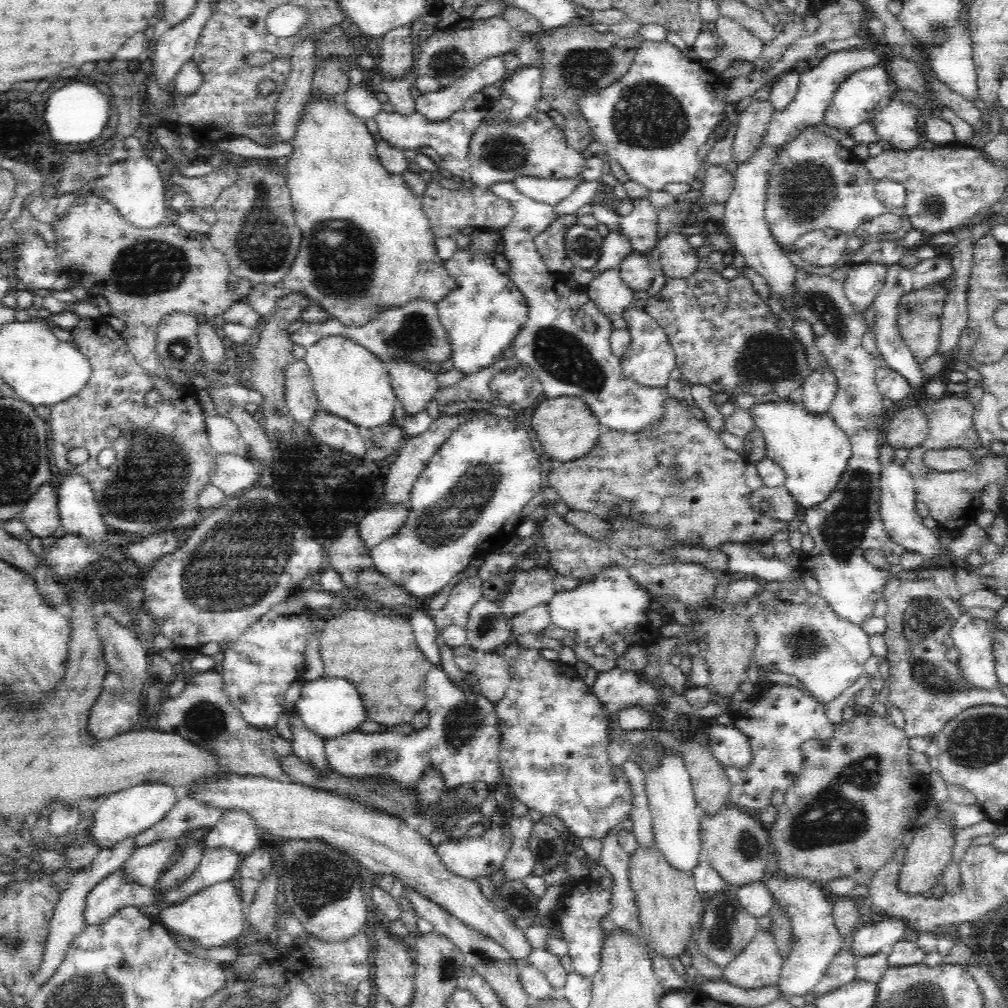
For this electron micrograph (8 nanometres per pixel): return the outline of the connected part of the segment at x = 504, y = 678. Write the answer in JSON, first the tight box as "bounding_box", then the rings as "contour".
{"bounding_box":[473,652,511,705],"contour":[[[498,652],[480,654],[473,672],[478,677],[477,685],[481,689],[481,695],[494,705],[501,702],[511,678],[509,662],[502,654]]]}

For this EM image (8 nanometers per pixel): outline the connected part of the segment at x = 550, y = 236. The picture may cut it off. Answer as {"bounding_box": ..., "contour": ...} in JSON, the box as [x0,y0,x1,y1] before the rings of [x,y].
{"bounding_box":[536,215,576,275],"contour":[[[575,215],[568,216],[564,220],[554,218],[550,228],[536,239],[538,252],[543,264],[556,275],[567,274],[572,268],[572,262],[567,258],[565,248],[566,230],[569,230],[576,222]]]}

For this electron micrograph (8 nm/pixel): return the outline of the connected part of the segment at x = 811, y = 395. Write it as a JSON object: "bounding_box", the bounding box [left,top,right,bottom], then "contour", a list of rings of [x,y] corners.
{"bounding_box":[801,364,837,412],"contour":[[[822,364],[816,370],[809,370],[803,382],[801,402],[813,412],[829,410],[837,391],[837,378],[831,366]]]}

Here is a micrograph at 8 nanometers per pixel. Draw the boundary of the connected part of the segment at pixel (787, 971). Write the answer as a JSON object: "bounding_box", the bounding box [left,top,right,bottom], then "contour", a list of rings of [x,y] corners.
{"bounding_box":[765,873,842,995],"contour":[[[773,873],[765,884],[773,894],[773,902],[783,906],[790,915],[793,935],[798,942],[792,945],[788,959],[781,970],[778,988],[785,995],[802,995],[812,990],[816,982],[822,978],[834,955],[842,944],[842,936],[834,925],[833,902],[827,891],[814,884],[798,879],[786,879]]]}

